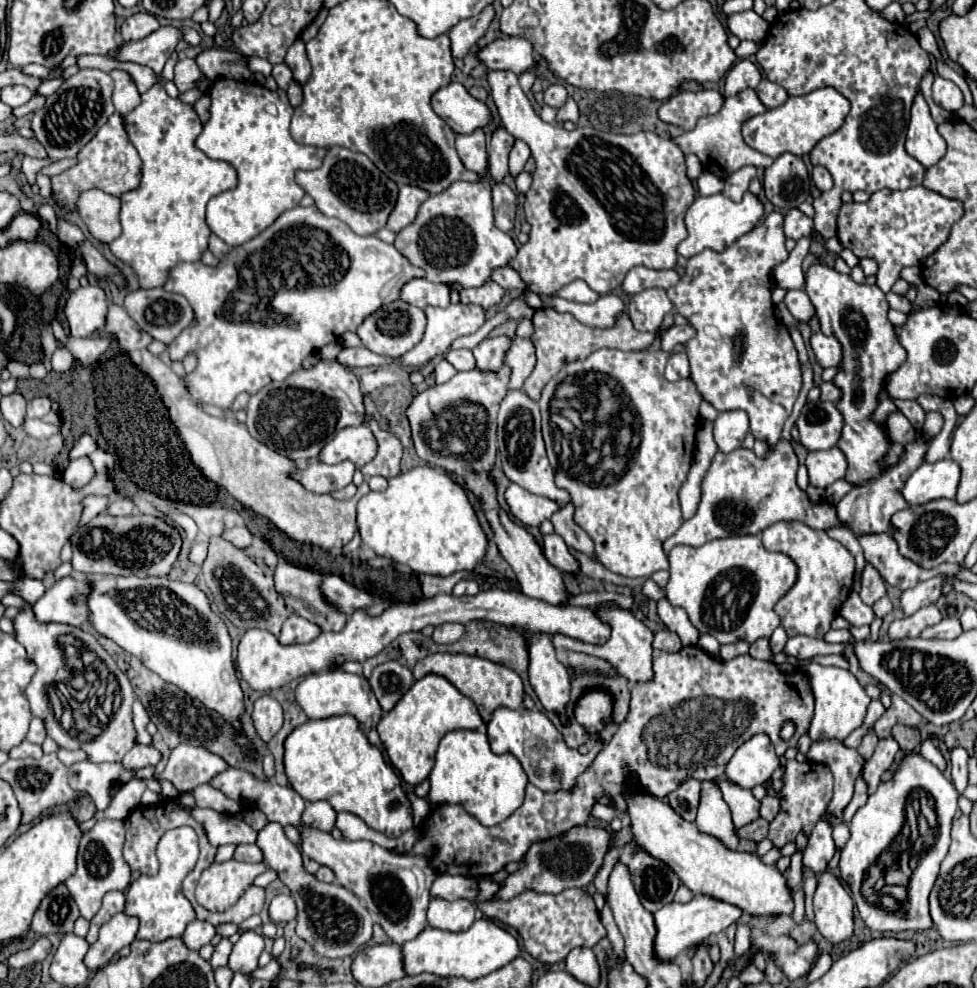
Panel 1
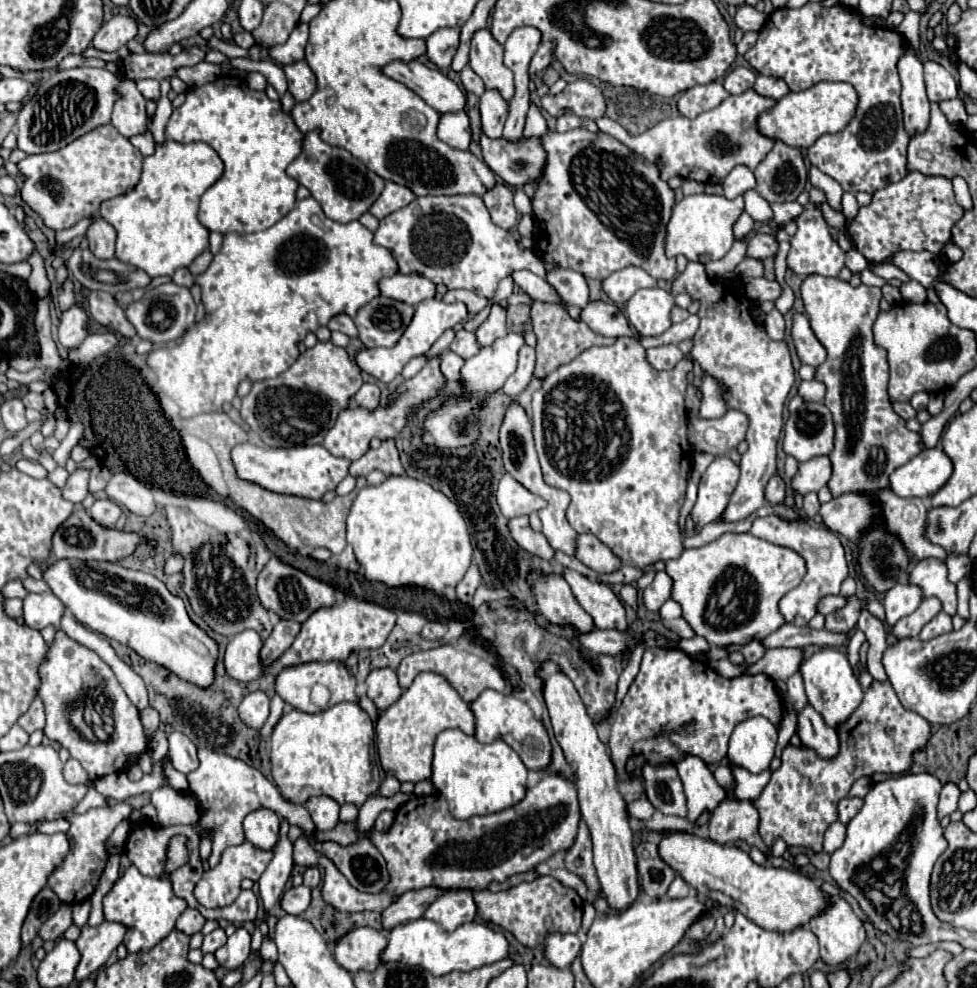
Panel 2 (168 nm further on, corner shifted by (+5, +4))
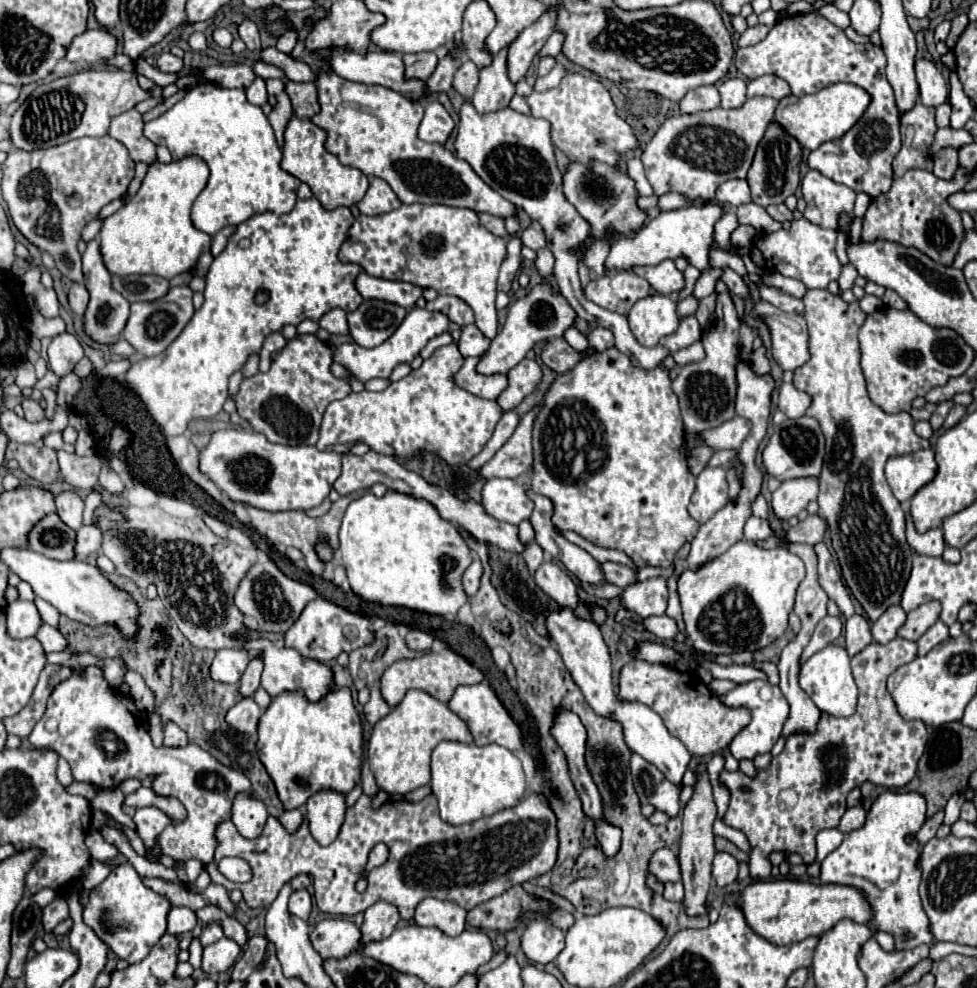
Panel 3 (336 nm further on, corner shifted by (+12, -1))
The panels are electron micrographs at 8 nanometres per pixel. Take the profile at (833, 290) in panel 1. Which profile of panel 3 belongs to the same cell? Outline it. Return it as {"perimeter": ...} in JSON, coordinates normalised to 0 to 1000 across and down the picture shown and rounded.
{"perimeter":[[[827,294],[827,296],[823,298],[823,302],[821,302],[821,306],[823,306],[823,324],[825,324],[825,328],[827,328],[827,340],[829,340],[827,348],[829,348],[829,358],[831,358],[831,362],[829,362],[823,370],[819,370],[819,372],[813,374],[813,391],[815,391],[817,395],[827,397],[827,399],[831,401],[831,411],[827,413],[825,419],[831,421],[831,423],[835,423],[835,425],[839,427],[841,437],[843,437],[843,441],[845,441],[845,462],[843,462],[841,480],[839,480],[839,500],[837,500],[839,516],[837,516],[837,522],[841,522],[841,524],[847,526],[847,536],[850,536],[850,543],[852,543],[852,555],[854,555],[856,561],[858,561],[860,575],[862,575],[862,583],[864,583],[866,591],[870,593],[874,605],[884,613],[888,626],[890,626],[890,628],[897,628],[911,611],[919,611],[919,609],[921,609],[925,591],[927,591],[927,587],[929,587],[929,583],[931,583],[931,575],[933,575],[933,555],[929,553],[927,543],[925,543],[925,518],[923,518],[923,514],[921,514],[921,508],[915,504],[911,492],[907,490],[905,470],[907,470],[907,466],[913,464],[913,462],[927,462],[929,457],[940,457],[940,455],[944,455],[944,453],[952,453],[952,449],[950,449],[950,445],[946,445],[946,443],[942,443],[942,441],[936,439],[936,427],[933,427],[933,423],[931,423],[929,417],[909,419],[909,417],[905,417],[901,411],[893,409],[893,405],[890,405],[890,401],[888,401],[888,395],[886,395],[886,389],[884,389],[884,377],[882,377],[882,372],[880,372],[880,352],[878,352],[878,342],[876,342],[876,338],[878,338],[880,330],[882,330],[884,324],[886,324],[886,316],[882,316],[882,312],[878,310],[878,306],[868,308],[868,306],[864,306],[858,298],[850,298],[847,294]]]}

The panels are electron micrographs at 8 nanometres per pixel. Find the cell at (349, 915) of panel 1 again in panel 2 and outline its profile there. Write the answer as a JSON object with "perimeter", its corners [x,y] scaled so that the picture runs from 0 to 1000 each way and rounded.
{"perimeter":[[[261,819],[249,829],[251,849],[261,853],[265,859],[279,859],[286,849],[286,835],[288,829],[277,819]]]}

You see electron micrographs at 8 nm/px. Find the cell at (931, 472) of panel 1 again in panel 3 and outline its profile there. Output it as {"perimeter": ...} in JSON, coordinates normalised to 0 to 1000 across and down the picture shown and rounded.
{"perimeter":[[[940,455],[929,462],[911,464],[907,470],[907,486],[919,508],[929,508],[950,486],[958,482],[954,455]]]}

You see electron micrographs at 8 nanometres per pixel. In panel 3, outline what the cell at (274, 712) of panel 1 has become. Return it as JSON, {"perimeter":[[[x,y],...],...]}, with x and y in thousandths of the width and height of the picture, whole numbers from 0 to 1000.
{"perimeter":[[[248,706],[233,719],[231,731],[248,743],[260,743],[264,739],[266,725],[268,725],[266,715],[258,706]]]}

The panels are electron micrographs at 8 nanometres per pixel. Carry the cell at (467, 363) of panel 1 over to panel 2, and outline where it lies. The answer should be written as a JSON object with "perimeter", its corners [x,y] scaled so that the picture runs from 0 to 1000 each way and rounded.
{"perimeter":[[[472,333],[472,335],[468,335],[466,337],[466,343],[464,343],[464,347],[462,347],[462,351],[460,351],[464,357],[468,357],[468,359],[472,359],[472,361],[476,361],[476,363],[480,363],[480,361],[484,361],[484,359],[488,359],[490,357],[490,349],[488,349],[488,341],[482,337],[482,335],[476,335],[476,333]]]}

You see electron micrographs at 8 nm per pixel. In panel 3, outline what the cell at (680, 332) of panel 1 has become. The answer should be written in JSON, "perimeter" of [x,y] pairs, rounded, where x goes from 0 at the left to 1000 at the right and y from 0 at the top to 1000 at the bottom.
{"perimeter":[[[702,320],[696,324],[696,330],[692,336],[680,340],[676,344],[678,350],[682,350],[686,356],[692,356],[696,352],[702,352],[706,350],[708,346],[716,344],[716,330],[714,330],[714,324],[710,320]]]}

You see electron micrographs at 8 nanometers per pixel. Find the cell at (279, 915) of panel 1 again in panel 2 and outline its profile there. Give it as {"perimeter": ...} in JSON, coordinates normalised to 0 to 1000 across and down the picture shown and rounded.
{"perimeter":[[[308,896],[308,898],[298,898],[290,910],[288,910],[288,918],[292,920],[292,924],[298,926],[308,926],[318,914],[318,900]]]}

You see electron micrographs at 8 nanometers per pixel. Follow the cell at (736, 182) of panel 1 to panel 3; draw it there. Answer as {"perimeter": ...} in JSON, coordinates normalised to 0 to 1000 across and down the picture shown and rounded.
{"perimeter":[[[743,182],[733,192],[733,204],[747,206],[747,209],[757,209],[757,206],[768,204],[766,184],[764,182]]]}

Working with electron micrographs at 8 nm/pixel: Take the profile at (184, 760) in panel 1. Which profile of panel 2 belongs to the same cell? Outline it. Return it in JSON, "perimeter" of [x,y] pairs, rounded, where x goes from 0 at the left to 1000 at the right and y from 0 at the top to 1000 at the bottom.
{"perimeter":[[[177,740],[173,744],[173,766],[177,770],[177,776],[185,782],[198,780],[204,770],[202,770],[202,756],[195,752],[195,748],[189,742]]]}

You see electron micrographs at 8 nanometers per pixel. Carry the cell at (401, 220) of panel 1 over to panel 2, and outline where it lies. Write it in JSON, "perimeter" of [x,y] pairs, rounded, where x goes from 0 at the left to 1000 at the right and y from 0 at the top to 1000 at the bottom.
{"perimeter":[[[394,183],[392,195],[386,199],[386,203],[380,207],[378,216],[382,216],[386,222],[396,220],[398,216],[415,210],[425,201],[425,195],[412,187],[406,187],[402,183]]]}

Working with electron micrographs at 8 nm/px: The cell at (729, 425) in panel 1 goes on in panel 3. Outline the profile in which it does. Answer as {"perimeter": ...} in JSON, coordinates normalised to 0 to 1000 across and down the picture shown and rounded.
{"perimeter":[[[751,421],[749,425],[743,425],[741,429],[729,433],[729,435],[721,435],[714,441],[716,441],[719,449],[723,449],[731,457],[735,457],[735,455],[743,455],[743,453],[755,455],[759,445],[766,441],[766,437],[768,437],[768,427],[759,421]]]}

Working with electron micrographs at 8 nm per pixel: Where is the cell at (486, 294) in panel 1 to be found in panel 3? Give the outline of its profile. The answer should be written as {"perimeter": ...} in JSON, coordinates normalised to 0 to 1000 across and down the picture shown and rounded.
{"perimeter":[[[448,300],[446,304],[442,304],[442,306],[436,308],[436,314],[454,316],[469,330],[485,328],[485,316],[483,316],[483,312],[475,304],[471,304],[469,300]]]}

